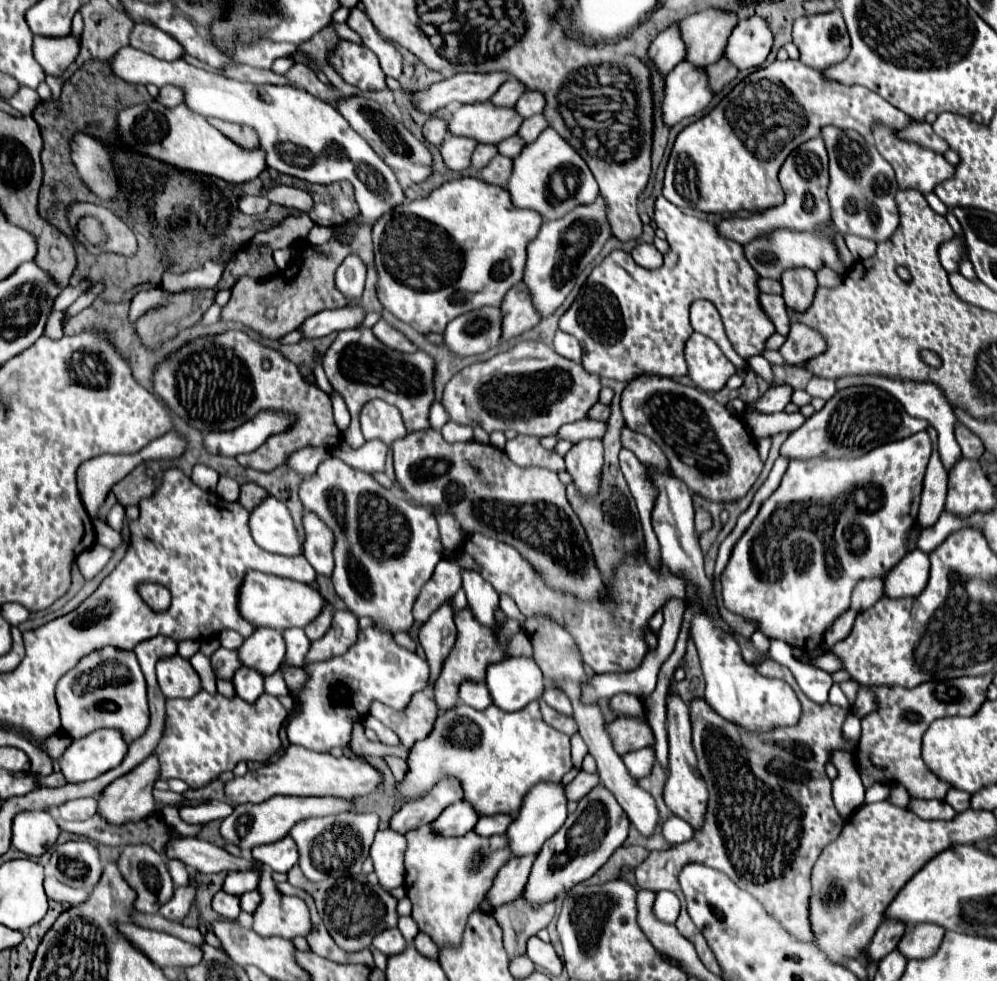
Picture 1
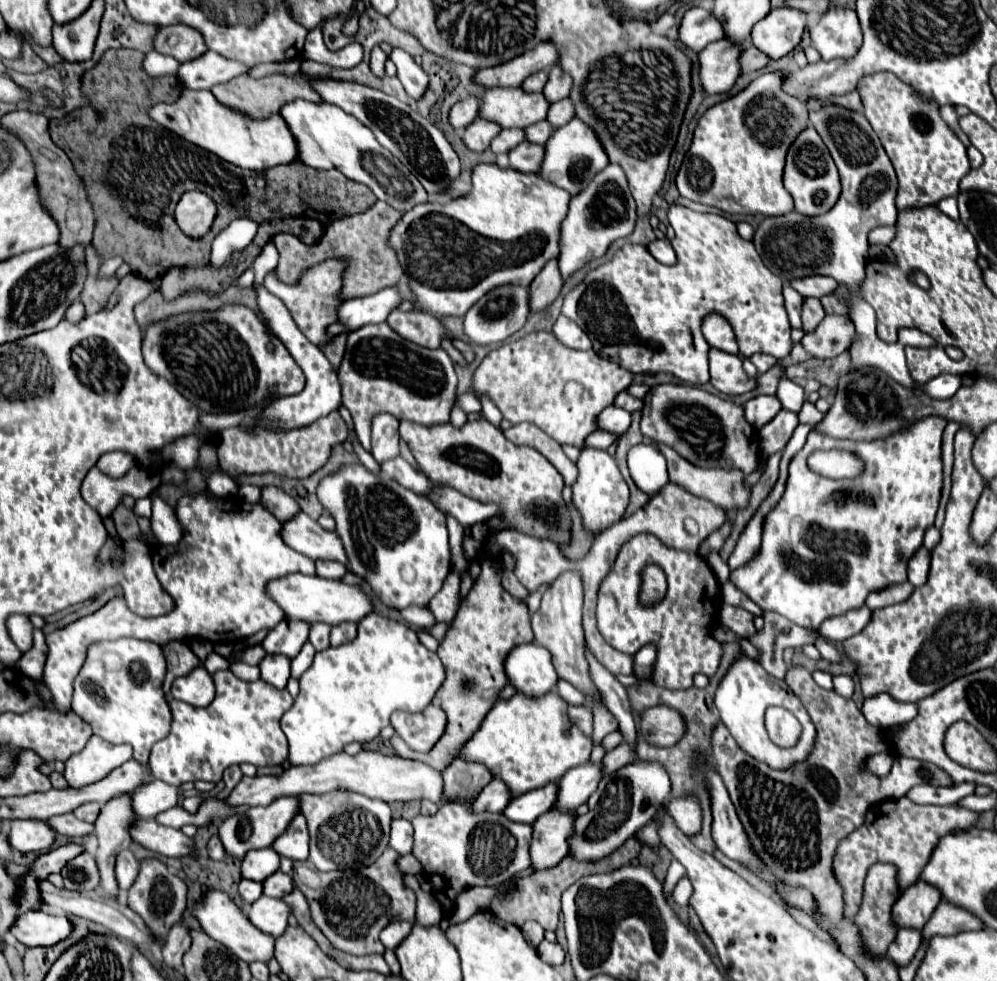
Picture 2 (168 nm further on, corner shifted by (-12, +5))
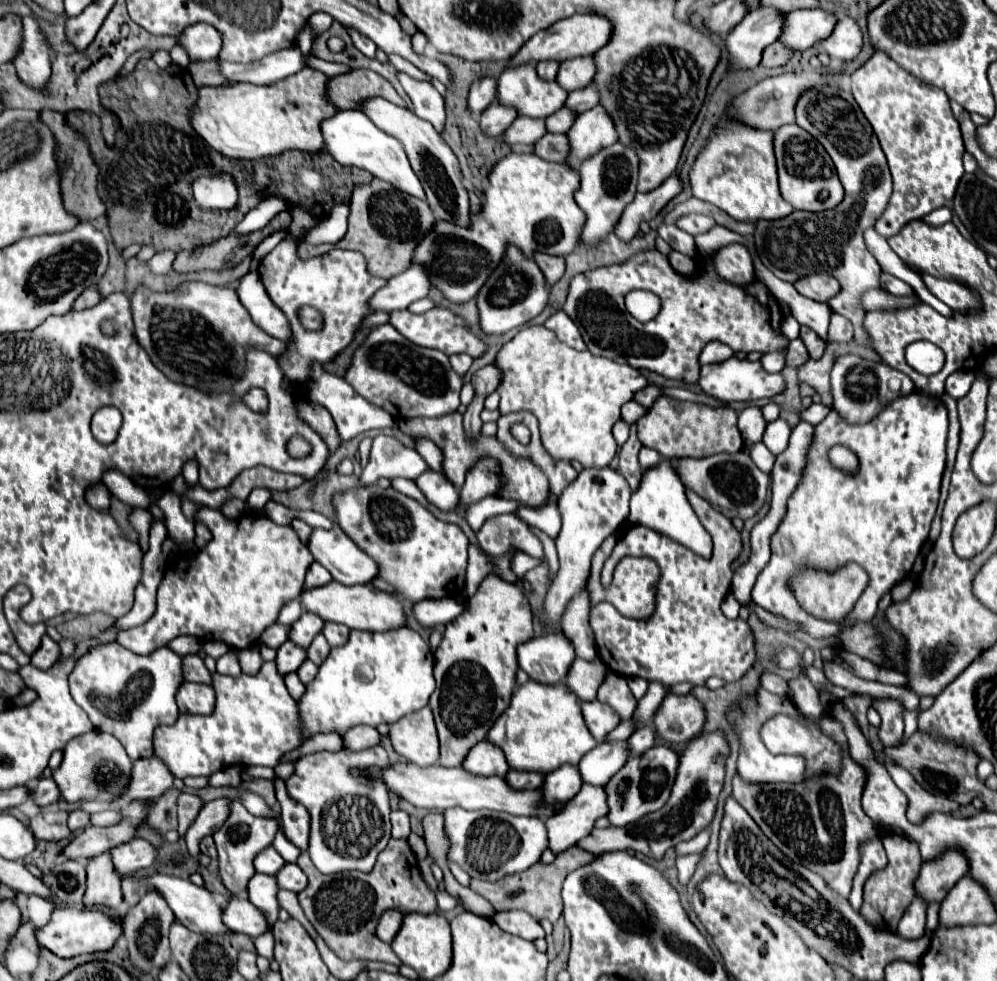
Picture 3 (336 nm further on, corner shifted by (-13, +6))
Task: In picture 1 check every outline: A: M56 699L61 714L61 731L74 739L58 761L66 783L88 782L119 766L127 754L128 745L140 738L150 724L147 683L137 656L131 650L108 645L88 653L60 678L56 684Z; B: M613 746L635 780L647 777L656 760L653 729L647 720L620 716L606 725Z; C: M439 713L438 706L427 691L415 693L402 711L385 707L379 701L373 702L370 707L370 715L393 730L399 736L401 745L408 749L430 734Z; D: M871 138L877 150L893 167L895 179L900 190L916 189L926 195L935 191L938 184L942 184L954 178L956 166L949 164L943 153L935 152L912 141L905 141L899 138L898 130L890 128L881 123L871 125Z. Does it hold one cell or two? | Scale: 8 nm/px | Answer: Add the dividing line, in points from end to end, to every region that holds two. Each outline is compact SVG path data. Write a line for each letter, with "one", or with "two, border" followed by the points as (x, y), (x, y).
A: two, border (74, 739), (100, 728), (114, 728), (127, 745)
B: two, border (653, 747), (642, 747), (622, 755)
C: one
D: one

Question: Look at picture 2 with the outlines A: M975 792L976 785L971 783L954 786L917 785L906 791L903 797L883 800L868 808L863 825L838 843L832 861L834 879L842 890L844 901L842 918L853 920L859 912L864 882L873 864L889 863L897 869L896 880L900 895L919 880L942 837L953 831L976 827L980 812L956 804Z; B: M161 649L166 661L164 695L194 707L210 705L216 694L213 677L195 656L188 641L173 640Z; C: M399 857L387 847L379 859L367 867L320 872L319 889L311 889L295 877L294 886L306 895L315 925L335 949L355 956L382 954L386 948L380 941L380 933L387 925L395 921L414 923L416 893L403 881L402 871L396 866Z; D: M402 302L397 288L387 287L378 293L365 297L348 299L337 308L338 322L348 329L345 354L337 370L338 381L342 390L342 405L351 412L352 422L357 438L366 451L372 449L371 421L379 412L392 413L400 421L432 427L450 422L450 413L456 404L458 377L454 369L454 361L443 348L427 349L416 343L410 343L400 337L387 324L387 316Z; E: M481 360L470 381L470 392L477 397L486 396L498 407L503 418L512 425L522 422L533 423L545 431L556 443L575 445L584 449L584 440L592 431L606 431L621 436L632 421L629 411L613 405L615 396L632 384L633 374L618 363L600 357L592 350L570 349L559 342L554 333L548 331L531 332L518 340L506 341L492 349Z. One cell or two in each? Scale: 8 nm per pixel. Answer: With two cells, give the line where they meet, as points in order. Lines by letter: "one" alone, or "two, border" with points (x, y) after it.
A: two, border (904, 796), (913, 802), (922, 804), (955, 804)
B: two, border (202, 664), (198, 664), (189, 672), (178, 675), (172, 681), (169, 697)
C: one
D: two, border (385, 322), (364, 324), (348, 332)
E: two, border (612, 404), (605, 407), (595, 417), (596, 429)

